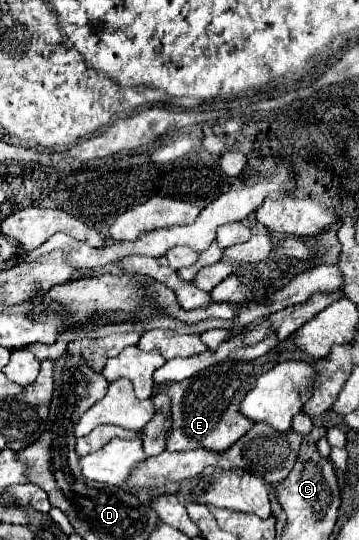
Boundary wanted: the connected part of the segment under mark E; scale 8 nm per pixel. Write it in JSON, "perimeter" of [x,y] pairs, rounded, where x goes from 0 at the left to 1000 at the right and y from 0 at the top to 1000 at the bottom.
{"perimeter":[[[635,667],[624,674],[596,674],[591,681],[574,681],[568,689],[552,689],[513,707],[446,711],[440,726],[474,733],[479,741],[485,793],[462,811],[462,830],[490,837],[540,830],[579,830],[596,837],[635,833],[669,807],[680,807],[708,789],[702,778],[669,767],[669,744],[708,715],[713,689],[702,678],[696,696],[696,670],[685,667]]]}

